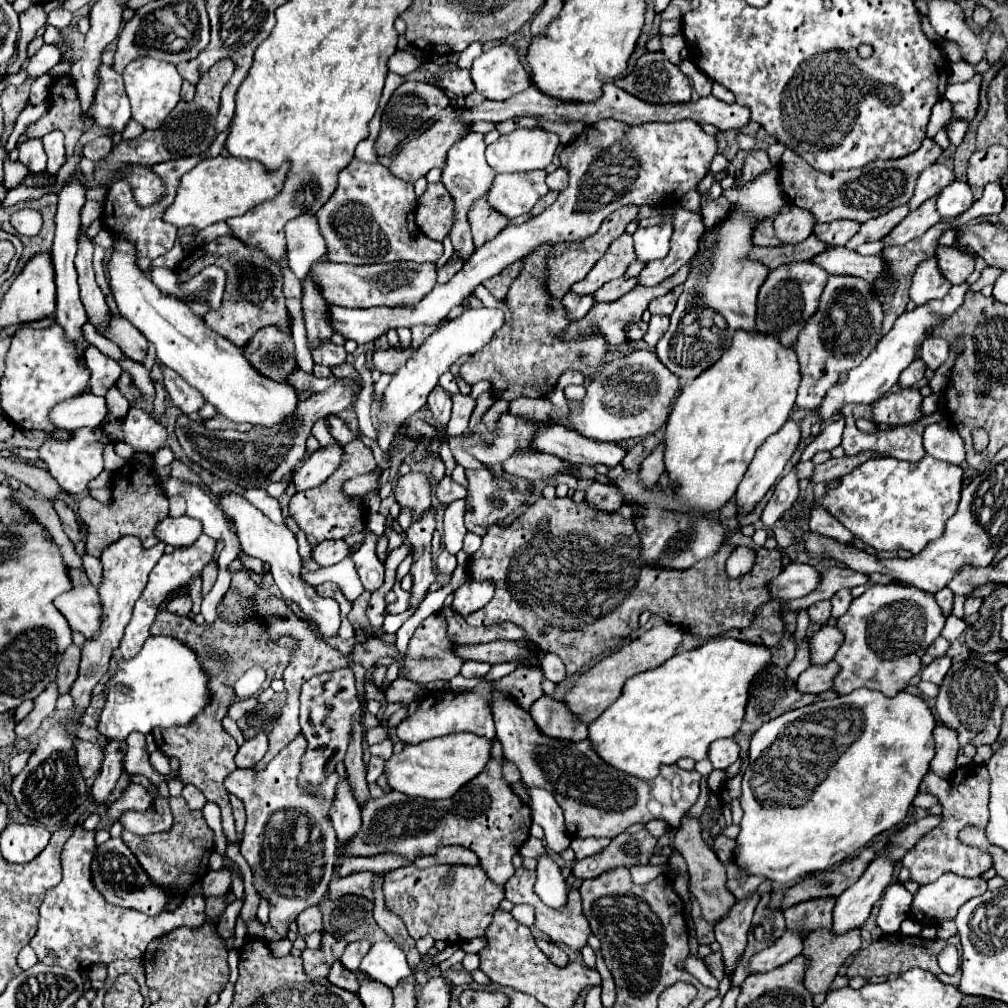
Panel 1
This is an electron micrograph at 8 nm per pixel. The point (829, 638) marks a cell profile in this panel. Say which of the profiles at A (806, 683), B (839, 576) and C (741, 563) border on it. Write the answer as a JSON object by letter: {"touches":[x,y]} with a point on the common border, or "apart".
{"A":{"touches":[823,663]},"B":"apart","C":"apart"}

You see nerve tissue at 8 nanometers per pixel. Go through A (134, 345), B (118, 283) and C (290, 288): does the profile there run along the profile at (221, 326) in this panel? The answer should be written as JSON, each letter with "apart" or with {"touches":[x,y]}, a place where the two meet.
{"A":"apart","B":{"touches":[220,334]},"C":{"touches":[281,283]}}

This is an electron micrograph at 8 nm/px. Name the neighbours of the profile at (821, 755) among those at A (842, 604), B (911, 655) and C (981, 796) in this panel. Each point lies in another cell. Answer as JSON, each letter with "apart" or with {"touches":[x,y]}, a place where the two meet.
{"A":"apart","B":{"touches":[872,689]},"C":{"touches":[922,780]}}

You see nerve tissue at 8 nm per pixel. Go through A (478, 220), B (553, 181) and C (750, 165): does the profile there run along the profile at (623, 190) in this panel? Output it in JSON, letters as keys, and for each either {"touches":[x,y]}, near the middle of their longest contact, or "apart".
{"A":{"touches":[493,237]},"B":{"touches":[567,178]},"C":"apart"}

